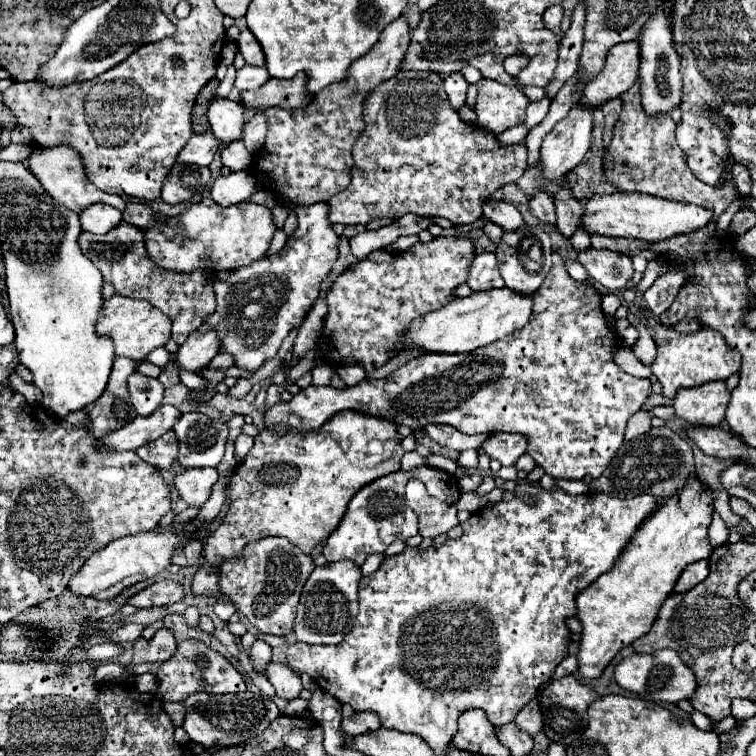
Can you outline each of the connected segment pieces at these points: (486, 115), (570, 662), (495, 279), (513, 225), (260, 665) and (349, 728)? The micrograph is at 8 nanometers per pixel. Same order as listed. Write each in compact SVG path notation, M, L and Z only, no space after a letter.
M481 79L477 87L479 93L475 99L475 113L479 127L503 133L505 129L525 123L529 99L517 87L499 85L497 81L487 79Z
M565 657L565 659L557 665L557 669L555 669L555 673L553 673L553 679L561 679L561 677L571 675L571 673L575 673L575 671L577 671L577 659L575 659L575 657Z
M483 251L483 253L479 253L475 257L475 261L471 263L471 269L469 269L467 285L473 291L483 291L483 289L493 289L493 287L505 287L505 281L501 279L499 269L497 269L495 253Z
M497 199L487 201L487 205L483 207L483 215L489 221L497 223L499 227L503 227L505 231L515 231L515 229L525 227L525 221L523 221L521 213L513 205L509 205L505 201L497 201Z
M257 639L249 649L249 661L251 661L251 667L255 669L255 673L265 675L267 665L271 663L271 647L269 647L269 643Z
M371 711L353 713L351 717L343 717L343 721L341 721L341 731L347 737L355 737L355 735L361 735L361 733L369 733L369 731L375 731L379 727L381 727L379 717L375 713L371 713Z

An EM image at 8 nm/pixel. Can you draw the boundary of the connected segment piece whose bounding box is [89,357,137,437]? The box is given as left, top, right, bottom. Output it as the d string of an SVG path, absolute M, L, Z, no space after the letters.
M115 357L103 395L89 405L89 429L95 437L105 437L107 433L121 429L127 421L131 421L133 415L137 415L127 391L127 377L135 371L135 367L135 361L127 357Z

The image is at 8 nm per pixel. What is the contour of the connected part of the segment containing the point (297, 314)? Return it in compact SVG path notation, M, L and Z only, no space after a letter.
M327 201L305 207L295 233L277 255L259 257L255 263L231 271L225 281L217 279L213 283L217 309L203 319L203 325L217 333L221 351L229 353L235 359L235 367L241 371L255 373L265 361L273 359L281 341L303 321L319 297L321 281L329 275L339 257L339 235L331 229L327 215Z

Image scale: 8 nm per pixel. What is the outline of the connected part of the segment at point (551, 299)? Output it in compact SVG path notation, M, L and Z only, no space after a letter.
M553 253L553 265L543 279L543 285L535 293L533 315L529 323L513 335L507 335L487 347L479 347L465 355L427 353L411 359L383 379L363 379L345 391L309 385L289 403L271 407L265 413L265 423L275 429L313 431L319 429L335 413L351 409L407 425L413 431L425 429L427 425L451 425L467 435L515 431L527 437L527 455L533 457L533 461L543 467L547 475L573 481L581 481L583 477L597 479L623 445L629 417L637 413L653 393L649 379L637 379L619 369L613 359L619 345L621 341L617 333L601 311L601 293L589 283L571 279L563 265L563 259Z

